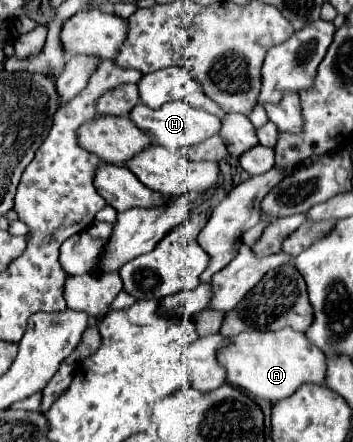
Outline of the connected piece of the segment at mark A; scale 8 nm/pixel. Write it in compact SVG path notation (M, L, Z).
M283 328L277 332L243 332L241 336L233 336L229 338L231 344L221 348L221 364L227 370L227 382L235 388L241 388L245 392L249 392L255 398L263 398L269 402L279 402L283 398L289 398L301 384L325 384L325 370L327 370L327 358L325 354L307 340L307 336L303 332L291 330L291 328Z

